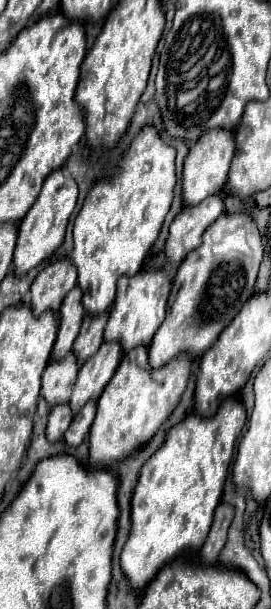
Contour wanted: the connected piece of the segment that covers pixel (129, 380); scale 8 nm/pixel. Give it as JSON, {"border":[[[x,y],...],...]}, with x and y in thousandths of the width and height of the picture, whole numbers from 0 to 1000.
{"border":[[[513,568],[469,578],[410,627],[387,634],[373,654],[358,657],[358,680],[328,713],[328,762],[402,765],[520,736],[587,706],[587,700],[616,690],[616,683],[668,657],[697,614],[697,581],[661,581],[601,604],[565,608],[542,594],[542,568]]]}

